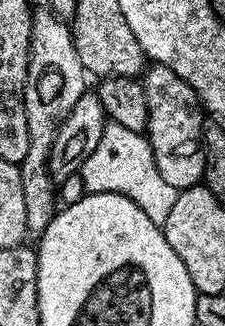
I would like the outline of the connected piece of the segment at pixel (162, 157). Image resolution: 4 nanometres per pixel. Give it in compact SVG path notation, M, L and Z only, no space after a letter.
M154 63L140 77L144 99L148 103L148 138L156 167L165 182L179 191L199 184L206 176L206 151L204 148L204 106L196 91L172 67Z

